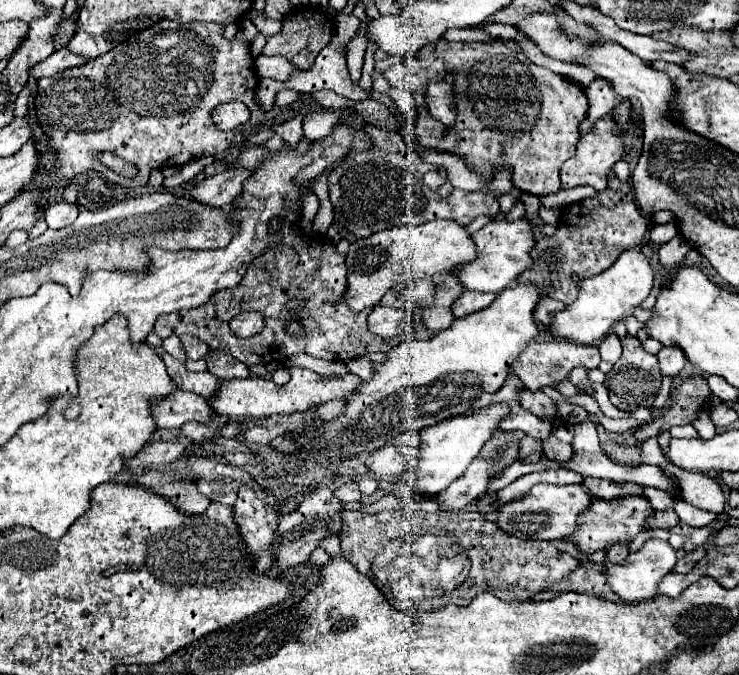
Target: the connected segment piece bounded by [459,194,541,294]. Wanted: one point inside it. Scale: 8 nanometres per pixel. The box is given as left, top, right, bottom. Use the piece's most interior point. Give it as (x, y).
(503, 248)

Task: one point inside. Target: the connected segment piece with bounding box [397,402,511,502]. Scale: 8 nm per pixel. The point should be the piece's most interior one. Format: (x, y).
(447, 448)

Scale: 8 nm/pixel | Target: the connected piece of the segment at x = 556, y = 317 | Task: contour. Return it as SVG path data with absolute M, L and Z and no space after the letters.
M625 250L611 268L607 268L599 276L581 282L577 300L569 304L563 312L553 314L551 334L569 338L571 342L579 344L595 344L613 330L615 322L631 316L633 308L645 302L653 282L655 282L655 270L651 266L651 258L639 250Z

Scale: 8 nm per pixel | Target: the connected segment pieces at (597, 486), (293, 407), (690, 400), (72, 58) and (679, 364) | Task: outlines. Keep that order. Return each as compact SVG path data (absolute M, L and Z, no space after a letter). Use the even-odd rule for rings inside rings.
M585 478L583 484L589 488L589 492L597 498L607 498L607 496L629 496L629 494L643 494L643 486L627 482L627 484L619 484L619 482L605 482L605 480L591 480Z
M291 368L291 380L285 386L277 386L273 380L265 378L235 378L225 380L211 400L211 406L217 414L225 414L231 420L243 420L243 418L265 418L273 414L291 414L291 412L305 412L311 408L317 408L329 400L347 400L349 394L357 392L361 388L363 380L355 374L345 374L339 378L321 378L317 372L303 370L303 368Z
M687 376L683 378L671 392L671 406L663 416L655 418L651 424L643 424L635 430L639 442L649 436L657 436L669 430L673 424L691 424L703 410L709 410L709 394L711 388L703 376Z
M61 48L57 52L53 52L47 60L35 64L31 68L31 76L33 78L43 78L43 76L53 76L57 72L63 72L63 70L69 70L69 68L79 68L81 64L85 64L87 60L83 56L77 56L77 54L71 54L67 48Z
M663 346L657 358L663 376L677 376L685 366L685 354L677 346Z

